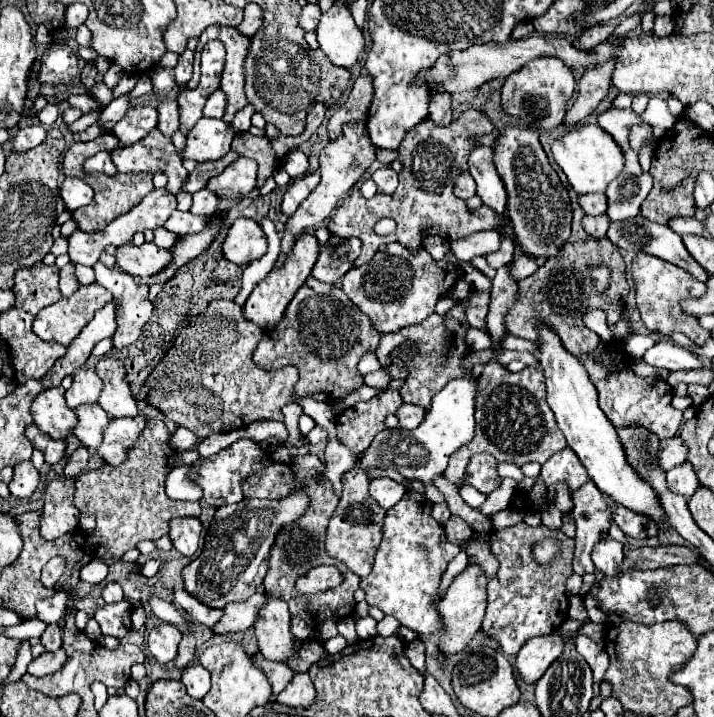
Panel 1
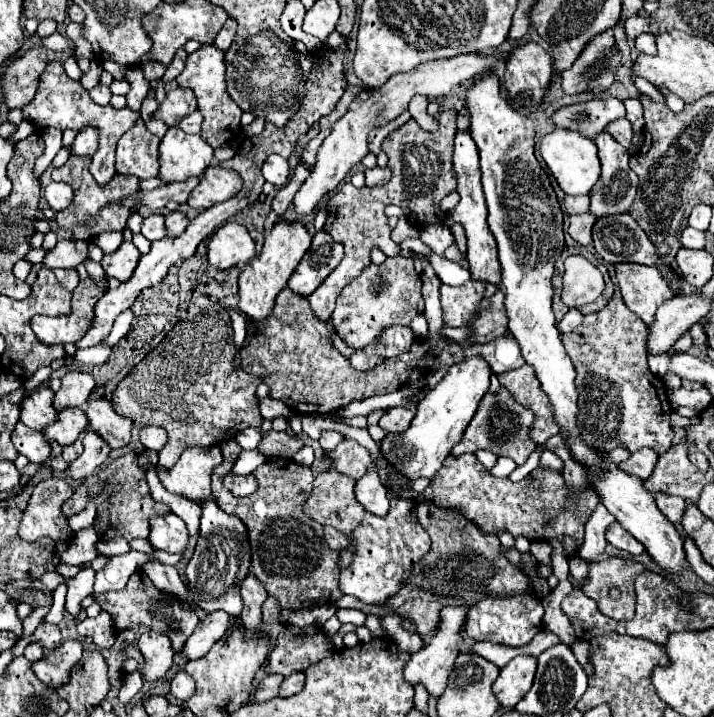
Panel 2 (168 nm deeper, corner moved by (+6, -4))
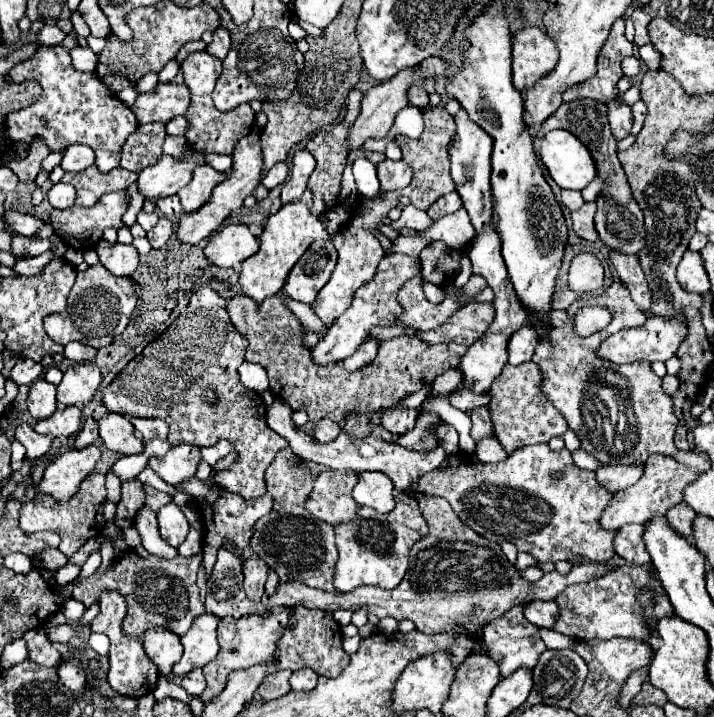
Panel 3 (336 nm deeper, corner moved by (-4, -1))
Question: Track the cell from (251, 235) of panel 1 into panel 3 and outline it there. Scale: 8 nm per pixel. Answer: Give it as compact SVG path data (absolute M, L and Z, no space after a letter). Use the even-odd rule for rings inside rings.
M230 224L220 228L204 246L204 256L220 268L232 268L256 252L258 238L252 236L244 224Z

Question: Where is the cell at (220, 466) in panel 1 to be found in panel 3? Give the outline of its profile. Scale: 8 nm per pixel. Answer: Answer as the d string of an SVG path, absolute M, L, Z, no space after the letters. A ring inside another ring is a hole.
M178 444L170 448L164 456L152 456L148 460L148 466L168 484L180 484L180 480L186 480L188 476L196 474L196 466L200 462L198 446L190 444Z

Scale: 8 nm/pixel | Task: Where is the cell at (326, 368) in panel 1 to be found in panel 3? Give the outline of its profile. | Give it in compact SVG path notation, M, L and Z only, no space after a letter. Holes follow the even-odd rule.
M238 294L234 298L226 300L226 310L230 316L230 322L234 328L250 342L246 348L246 360L262 364L268 372L270 378L270 392L278 398L284 400L292 410L304 410L312 422L320 418L330 418L332 422L340 422L346 412L382 412L388 408L394 408L400 400L408 398L410 394L418 392L424 384L432 382L434 378L442 376L448 368L456 368L466 354L468 348L448 342L448 344L436 344L436 346L426 346L424 342L416 340L416 336L398 336L381 342L379 346L379 364L374 366L377 370L356 370L356 372L344 372L344 370L328 370L328 366L316 366L312 364L310 350L300 346L300 320L282 304L282 298L270 296L264 302L254 302L252 298Z

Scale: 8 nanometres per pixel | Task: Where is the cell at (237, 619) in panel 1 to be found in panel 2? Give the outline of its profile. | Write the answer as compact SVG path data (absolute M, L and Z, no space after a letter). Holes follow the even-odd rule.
M214 611L214 613L206 613L202 615L196 631L190 635L190 639L186 641L182 653L186 655L186 659L198 659L204 657L210 647L222 639L222 635L228 631L232 617L226 611Z

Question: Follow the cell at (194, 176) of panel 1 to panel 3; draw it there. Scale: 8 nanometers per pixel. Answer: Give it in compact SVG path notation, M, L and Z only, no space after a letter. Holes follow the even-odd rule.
M126 190L120 192L108 192L104 194L94 206L90 208L82 208L82 206L72 206L66 210L52 210L48 216L48 222L52 224L54 232L58 238L62 238L70 248L76 250L86 250L86 248L94 248L98 244L98 240L102 238L104 228L112 226L112 228L122 228L122 214L130 204L130 196Z

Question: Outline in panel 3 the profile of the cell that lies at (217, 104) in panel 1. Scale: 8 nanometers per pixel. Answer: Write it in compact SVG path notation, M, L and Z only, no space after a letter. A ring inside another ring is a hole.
M178 116L178 118L174 118L174 120L170 120L166 124L166 134L178 134L178 136L182 136L186 126L188 126L188 122L184 120L184 116Z

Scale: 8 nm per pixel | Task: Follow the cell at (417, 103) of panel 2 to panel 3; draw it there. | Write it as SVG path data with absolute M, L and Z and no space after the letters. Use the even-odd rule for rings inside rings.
M412 86L408 90L408 102L418 106L418 108L426 108L428 106L428 92L424 88L420 88L420 86Z

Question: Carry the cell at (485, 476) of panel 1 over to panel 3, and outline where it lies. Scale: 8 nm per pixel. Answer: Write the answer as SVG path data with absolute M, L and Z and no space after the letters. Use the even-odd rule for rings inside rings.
M548 444L524 446L512 452L508 460L502 460L498 464L482 464L476 460L474 454L458 454L452 460L448 460L444 468L436 468L420 476L418 482L414 482L406 492L416 500L420 496L446 498L452 510L468 528L472 528L474 532L492 542L498 544L510 542L518 548L518 552L528 552L540 562L566 560L572 564L576 562L604 564L614 556L612 540L616 536L616 530L604 530L600 526L600 516L608 506L612 494L606 488L600 488L600 484L596 484L594 472L580 470L576 464L572 464L570 452L566 448L554 452L548 448ZM552 472L560 472L562 476L558 480L552 480L550 478Z

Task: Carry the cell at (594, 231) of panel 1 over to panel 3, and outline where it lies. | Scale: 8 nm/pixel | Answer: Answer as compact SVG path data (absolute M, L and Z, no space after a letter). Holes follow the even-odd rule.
M586 202L570 214L572 216L572 228L574 228L576 236L580 236L588 242L594 242L598 238L598 232L594 228L594 214L596 214L594 202Z

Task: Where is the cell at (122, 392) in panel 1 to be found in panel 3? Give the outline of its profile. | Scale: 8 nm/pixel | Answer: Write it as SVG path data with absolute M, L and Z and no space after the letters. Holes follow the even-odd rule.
M106 412L106 416L100 420L100 440L108 450L118 452L122 456L140 454L144 450L142 440L136 438L130 420L116 412Z

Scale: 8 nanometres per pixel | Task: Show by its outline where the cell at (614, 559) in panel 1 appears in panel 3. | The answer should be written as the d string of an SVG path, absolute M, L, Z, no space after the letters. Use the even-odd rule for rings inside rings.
M650 456L648 462L644 462L644 474L640 476L640 480L612 496L608 508L604 510L604 516L602 516L604 528L618 530L624 524L646 524L656 516L664 516L672 506L676 506L680 502L680 492L692 480L696 480L696 476L698 474L684 468L682 464L676 464L668 456Z

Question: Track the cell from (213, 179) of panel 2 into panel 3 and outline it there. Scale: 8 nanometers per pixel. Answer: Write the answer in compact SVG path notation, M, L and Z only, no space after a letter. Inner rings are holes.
M208 164L194 168L192 180L178 192L184 212L194 212L202 204L206 204L206 200L212 196L212 190L220 184L220 180L224 180L224 174L216 172Z

